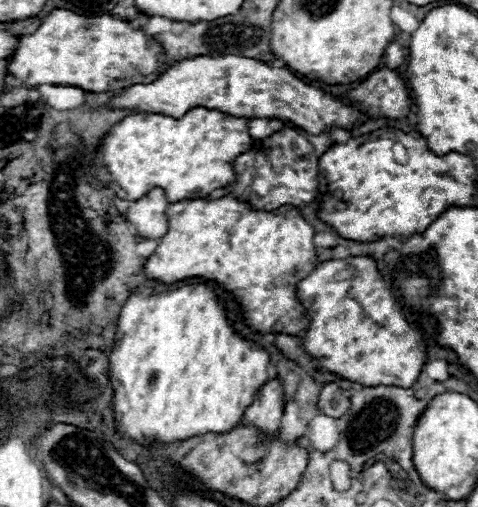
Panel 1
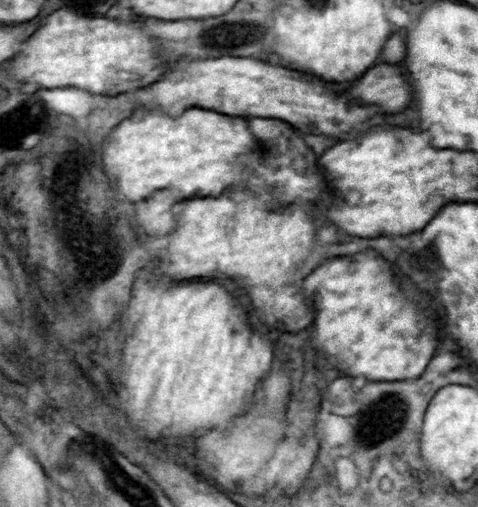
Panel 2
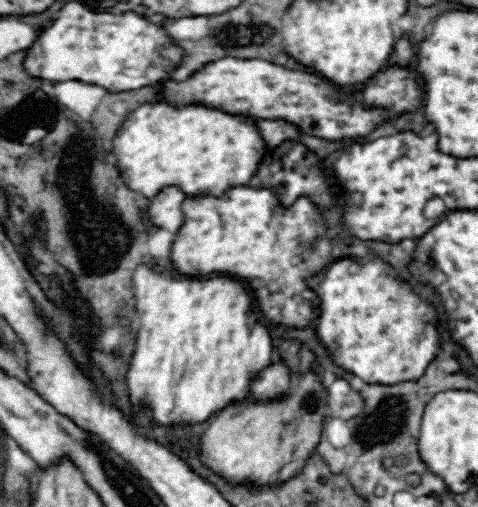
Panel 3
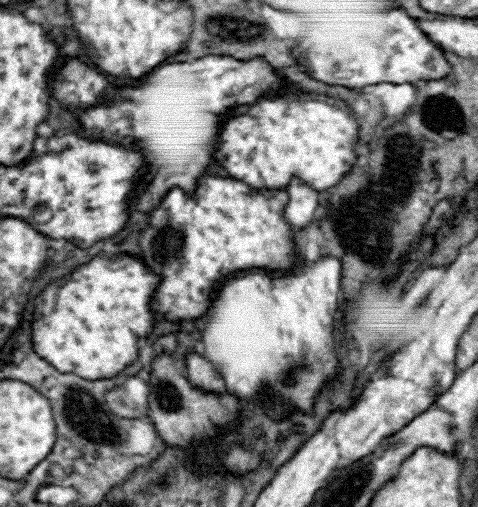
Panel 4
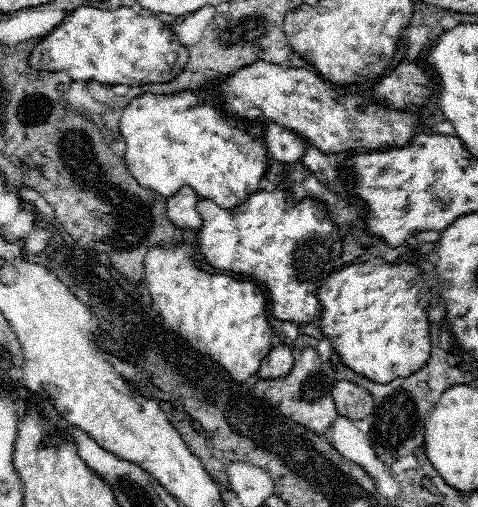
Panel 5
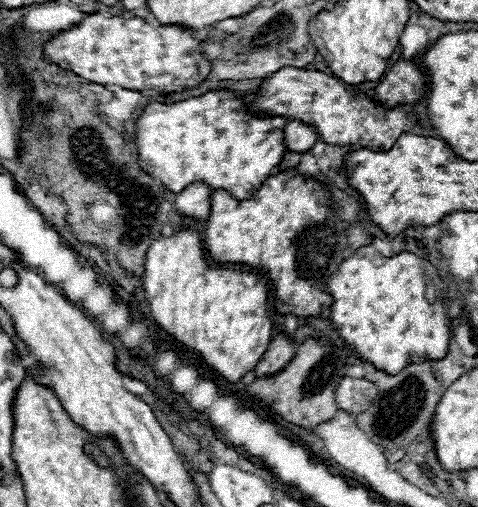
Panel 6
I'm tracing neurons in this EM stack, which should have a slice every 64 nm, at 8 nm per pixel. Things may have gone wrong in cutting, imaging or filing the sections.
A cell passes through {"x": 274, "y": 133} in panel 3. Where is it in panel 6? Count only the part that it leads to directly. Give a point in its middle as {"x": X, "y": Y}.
{"x": 298, "y": 137}

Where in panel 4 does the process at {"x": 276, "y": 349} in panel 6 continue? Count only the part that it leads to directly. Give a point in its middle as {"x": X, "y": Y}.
{"x": 201, "y": 373}

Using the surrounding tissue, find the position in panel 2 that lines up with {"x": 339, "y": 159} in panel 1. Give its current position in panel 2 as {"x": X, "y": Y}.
{"x": 337, "y": 156}

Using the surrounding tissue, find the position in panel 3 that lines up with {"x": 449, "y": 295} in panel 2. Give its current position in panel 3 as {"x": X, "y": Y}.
{"x": 448, "y": 300}

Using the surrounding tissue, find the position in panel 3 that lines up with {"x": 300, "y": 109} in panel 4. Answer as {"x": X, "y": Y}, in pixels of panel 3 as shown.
{"x": 181, "y": 113}

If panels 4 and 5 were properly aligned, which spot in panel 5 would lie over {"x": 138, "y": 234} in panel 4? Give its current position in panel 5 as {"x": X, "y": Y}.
{"x": 338, "y": 243}

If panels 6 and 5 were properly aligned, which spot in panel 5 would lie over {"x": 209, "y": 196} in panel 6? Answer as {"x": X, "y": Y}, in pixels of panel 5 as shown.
{"x": 205, "y": 202}

